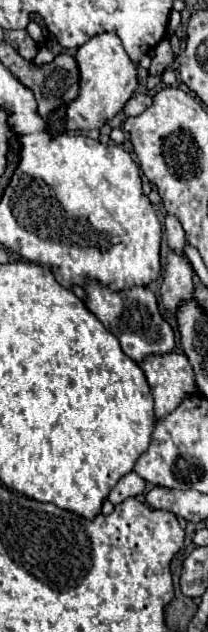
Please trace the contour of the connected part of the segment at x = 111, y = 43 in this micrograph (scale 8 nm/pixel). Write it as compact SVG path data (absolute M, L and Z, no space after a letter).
M115 33L95 35L77 49L75 59L81 67L81 95L77 97L77 103L69 103L67 107L67 129L99 129L123 111L125 103L133 97L137 89L137 65L131 61Z

